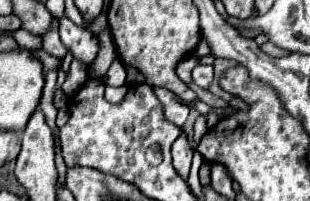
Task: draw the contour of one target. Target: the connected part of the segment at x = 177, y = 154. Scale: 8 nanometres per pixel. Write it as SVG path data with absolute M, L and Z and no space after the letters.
M181 135L181 137L173 143L171 153L173 153L173 167L175 167L175 171L179 173L181 179L187 181L189 167L191 167L191 159L193 159L193 151L191 151L185 135Z

